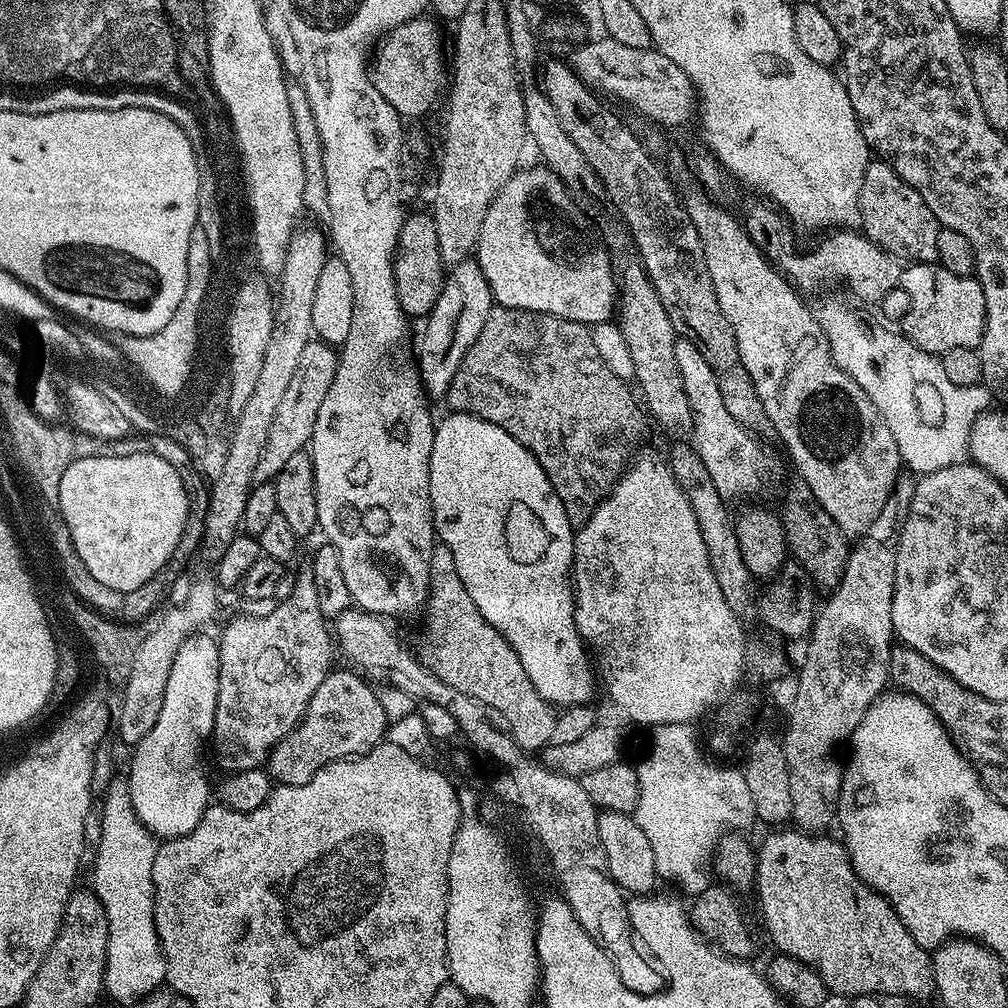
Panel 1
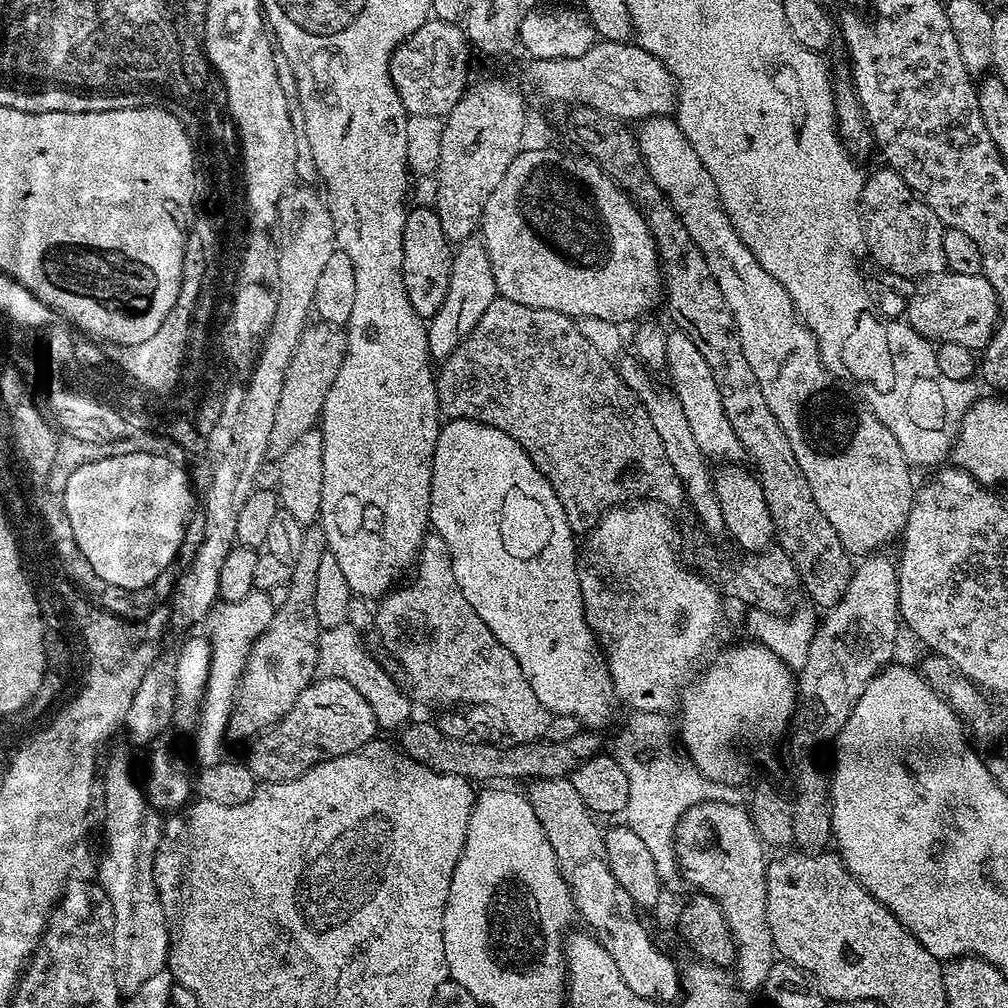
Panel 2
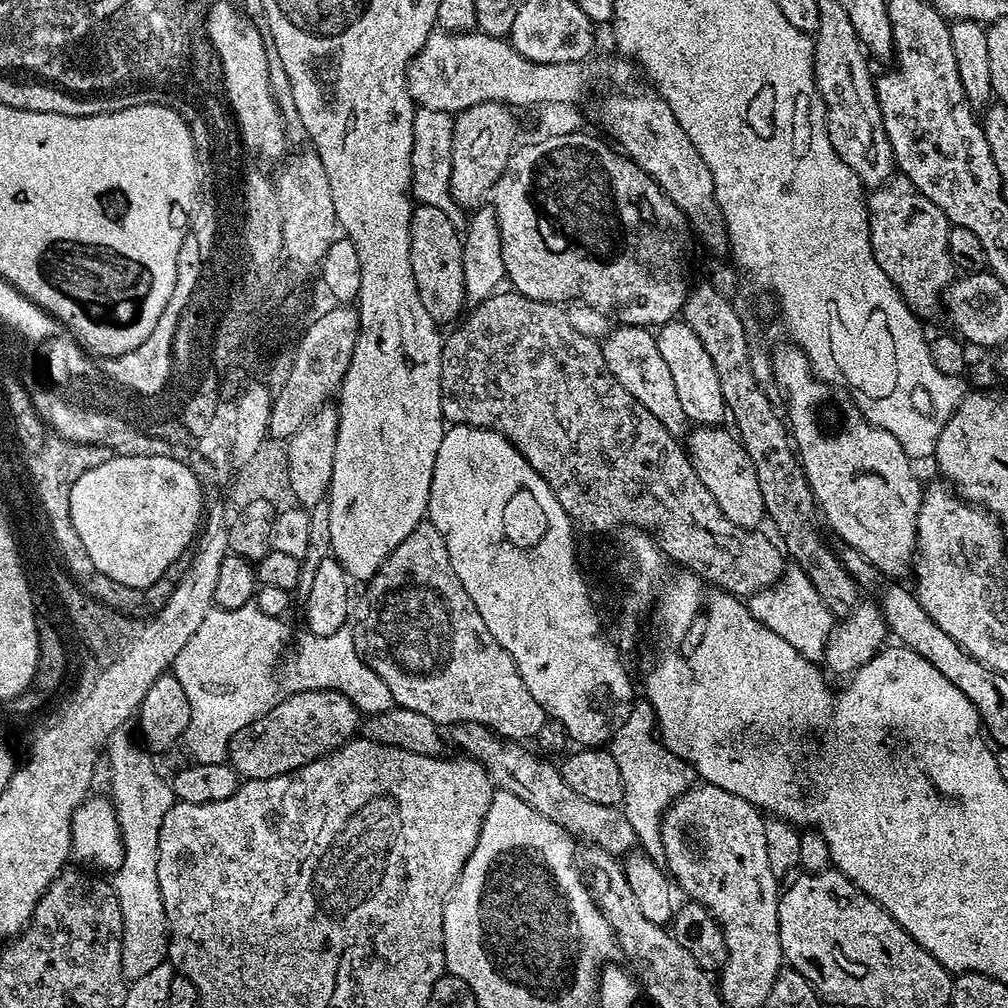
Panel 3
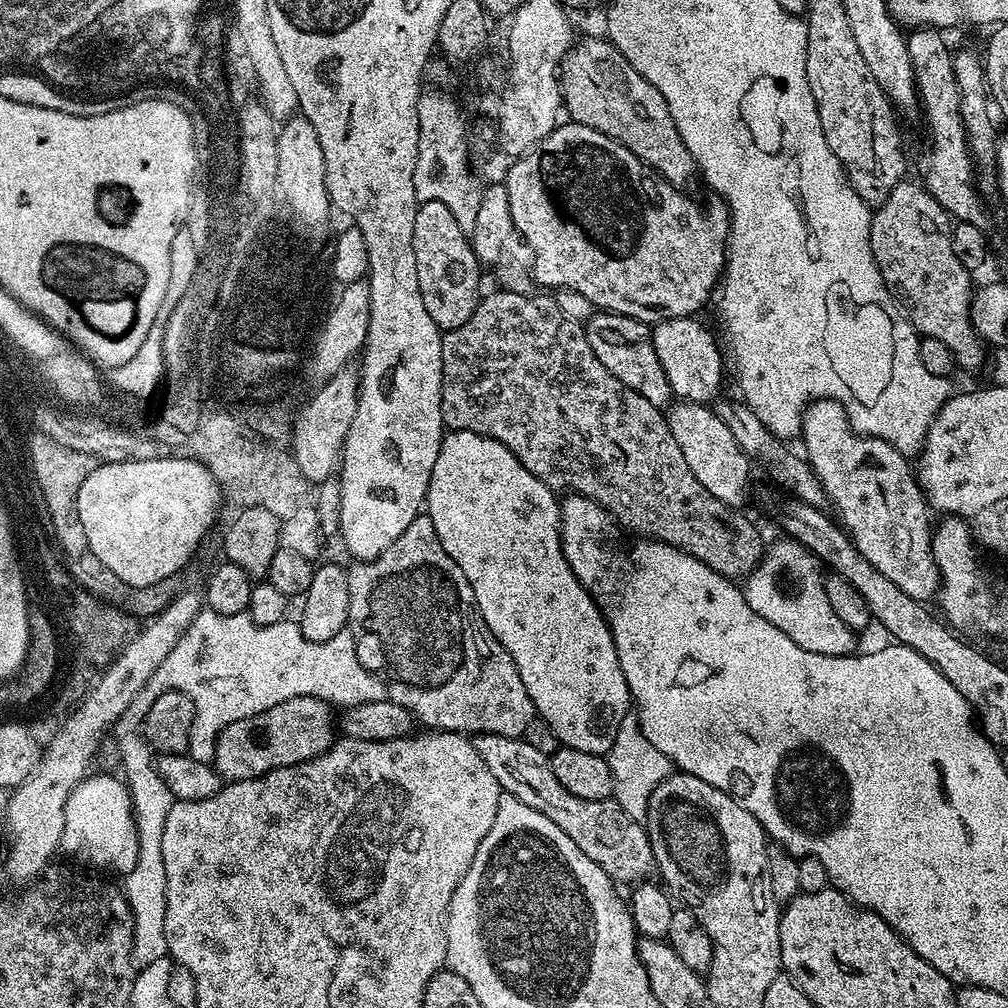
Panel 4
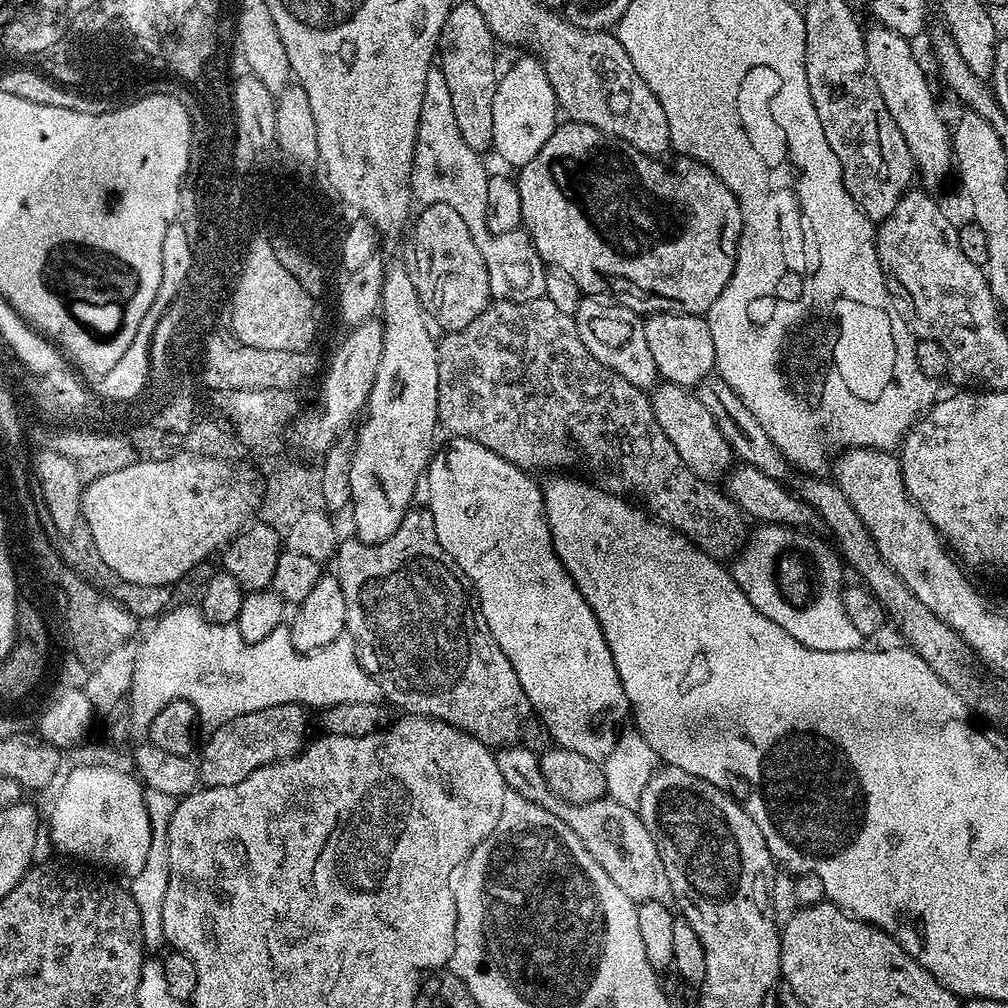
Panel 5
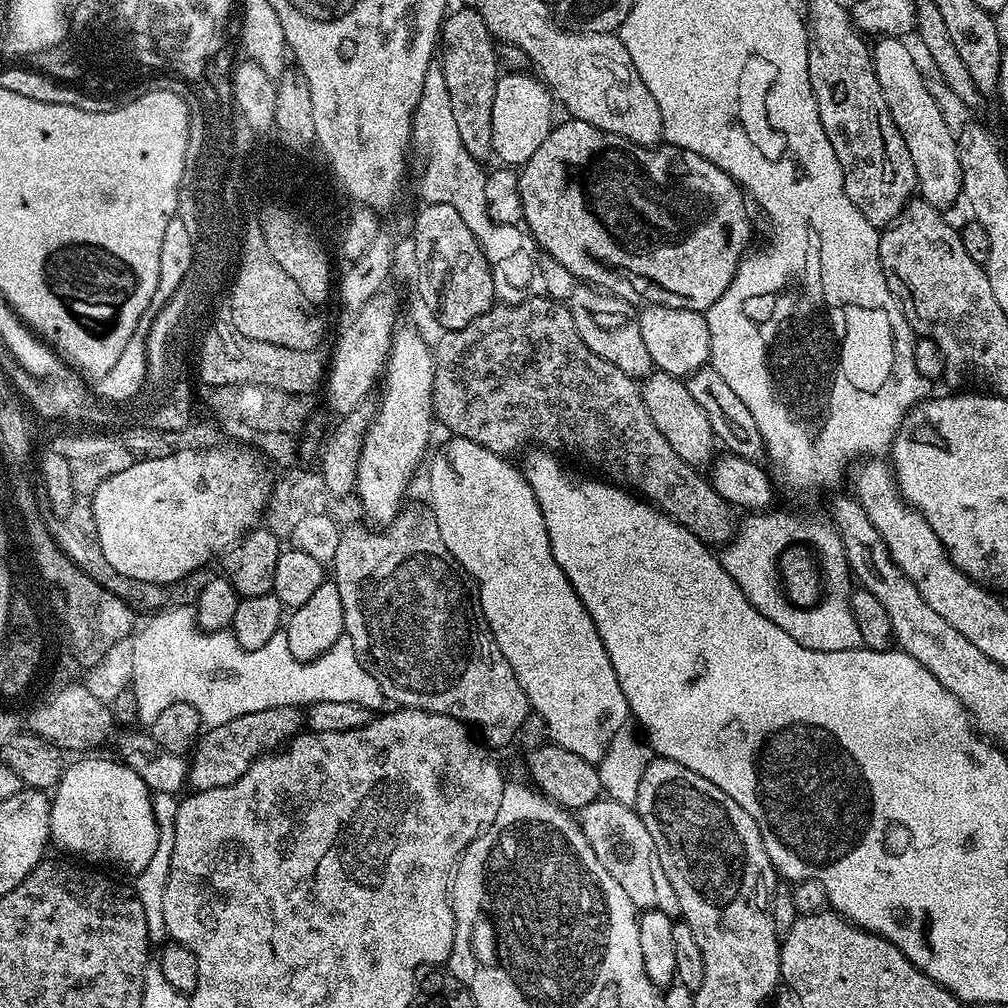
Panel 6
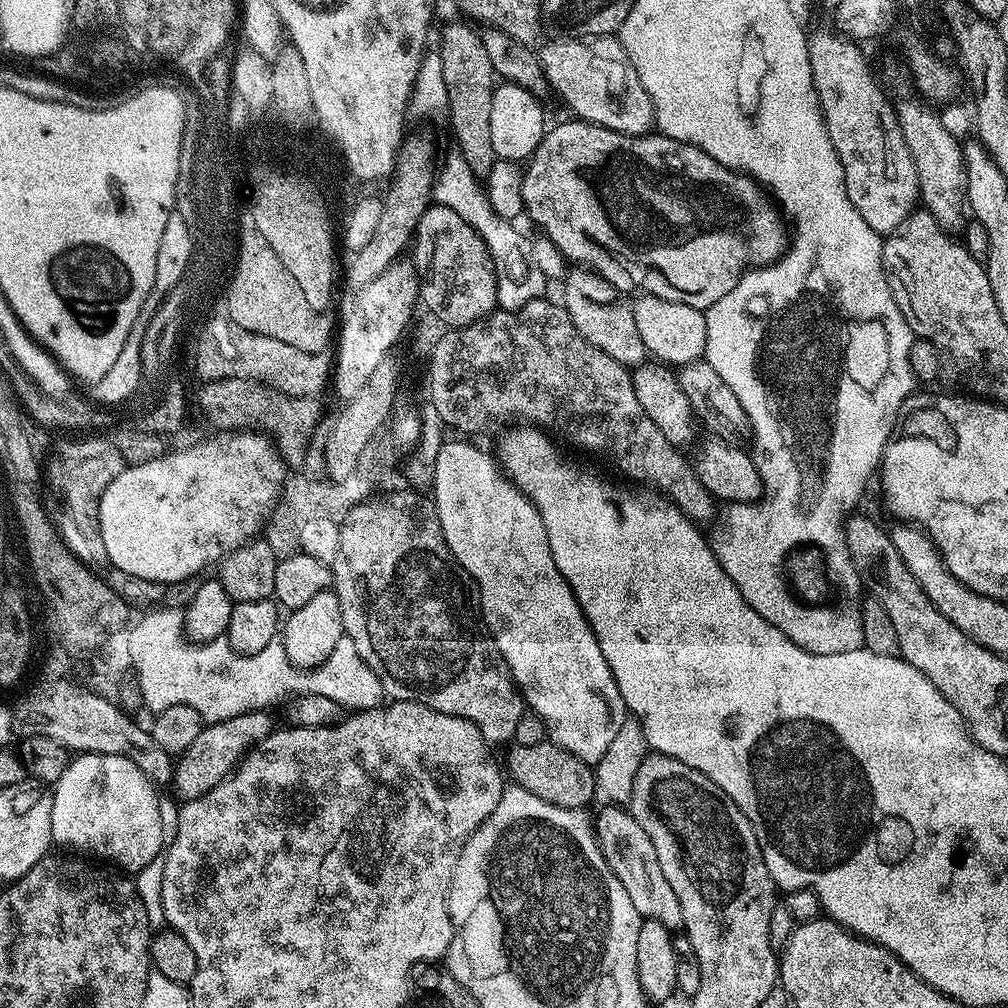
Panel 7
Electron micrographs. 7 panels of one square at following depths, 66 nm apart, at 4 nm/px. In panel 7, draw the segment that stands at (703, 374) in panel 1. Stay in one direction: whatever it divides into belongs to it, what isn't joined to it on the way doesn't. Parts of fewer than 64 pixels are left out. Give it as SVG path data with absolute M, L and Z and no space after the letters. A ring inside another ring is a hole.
M640 294L637 300L633 299L631 301L631 305L634 323L638 326L638 334L642 334L644 350L649 357L669 366L683 366L703 357L704 347L706 346L706 318L701 309L647 294Z

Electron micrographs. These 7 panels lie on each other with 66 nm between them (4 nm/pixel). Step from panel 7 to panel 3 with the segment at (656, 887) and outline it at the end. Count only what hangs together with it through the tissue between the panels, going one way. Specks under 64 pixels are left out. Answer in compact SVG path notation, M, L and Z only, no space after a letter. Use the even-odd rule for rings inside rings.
M458 722L451 725L450 740L464 751L461 753L477 760L488 771L488 777L499 791L514 794L514 798L522 798L526 806L550 818L550 822L563 828L577 841L585 840L596 848L605 848L616 856L621 855L620 857L631 853L637 847L634 826L630 826L630 822L619 807L611 808L598 802L590 802L590 798L582 798L582 794L570 790L570 786L566 786L562 778L559 767L555 763L550 764L549 759L538 755L531 747L514 740L505 740L503 736L496 735L491 728L478 722Z

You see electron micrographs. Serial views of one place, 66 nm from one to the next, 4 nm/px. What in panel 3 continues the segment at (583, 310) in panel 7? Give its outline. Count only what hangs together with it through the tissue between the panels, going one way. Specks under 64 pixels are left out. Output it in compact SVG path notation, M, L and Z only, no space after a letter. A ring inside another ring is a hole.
M622 324L613 327L604 337L600 349L606 358L606 366L610 366L610 374L614 374L614 378L618 378L618 382L622 382L622 386L626 386L626 390L630 390L630 394L634 394L634 398L638 398L638 402L642 402L642 406L646 406L646 410L650 410L650 414L654 414L654 418L662 422L662 426L666 426L671 436L680 438L689 431L690 422L686 418L686 410L682 410L680 405L674 378L670 375L670 369L666 367L662 354L658 354L655 335L647 327L638 324Z

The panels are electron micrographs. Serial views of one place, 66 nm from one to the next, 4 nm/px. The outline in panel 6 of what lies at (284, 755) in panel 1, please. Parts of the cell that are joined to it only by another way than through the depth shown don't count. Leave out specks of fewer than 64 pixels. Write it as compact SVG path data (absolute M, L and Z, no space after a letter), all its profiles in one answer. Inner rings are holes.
M290 706L254 710L254 714L242 714L242 718L230 718L230 722L222 722L222 726L208 728L190 753L187 787L205 792L238 782L238 778L246 774L248 767L258 757L269 750L277 749L284 741L297 735L301 728L301 709Z

